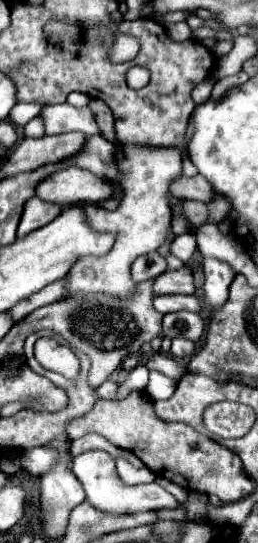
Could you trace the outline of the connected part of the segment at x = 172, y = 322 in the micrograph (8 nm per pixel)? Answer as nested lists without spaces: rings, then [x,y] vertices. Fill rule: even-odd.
[[[177,311],[163,317],[163,335],[169,339],[183,337],[189,341],[199,341],[205,331],[205,321],[199,313],[189,311]]]

